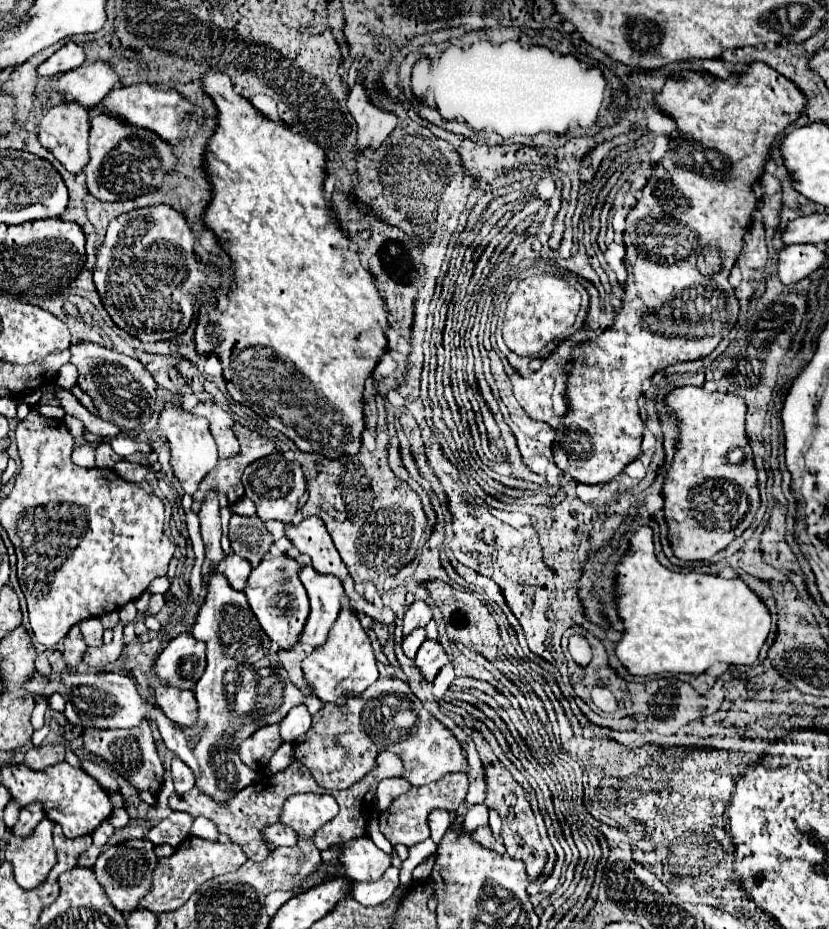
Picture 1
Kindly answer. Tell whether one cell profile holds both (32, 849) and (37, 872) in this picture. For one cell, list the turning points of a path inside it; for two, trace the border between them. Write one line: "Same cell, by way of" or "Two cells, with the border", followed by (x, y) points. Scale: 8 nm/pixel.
Same cell, by way of (27, 862)

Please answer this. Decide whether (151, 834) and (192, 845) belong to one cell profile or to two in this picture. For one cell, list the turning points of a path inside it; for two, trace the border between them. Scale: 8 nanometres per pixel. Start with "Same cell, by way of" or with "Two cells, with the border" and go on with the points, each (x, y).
Two cells, with the border (175, 848), (179, 846), (180, 841), (183, 841), (185, 838), (187, 838), (187, 836), (190, 835)

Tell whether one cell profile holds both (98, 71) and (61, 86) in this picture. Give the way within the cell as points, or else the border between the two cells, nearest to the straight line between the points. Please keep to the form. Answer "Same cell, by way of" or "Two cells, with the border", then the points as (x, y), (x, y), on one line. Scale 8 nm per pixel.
Same cell, by way of (84, 88)

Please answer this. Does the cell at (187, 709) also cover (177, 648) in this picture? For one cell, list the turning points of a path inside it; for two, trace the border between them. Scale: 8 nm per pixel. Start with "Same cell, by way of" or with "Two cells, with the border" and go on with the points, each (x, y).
Two cells, with the border (157, 684), (163, 683), (166, 685), (176, 686), (182, 689), (194, 690)

